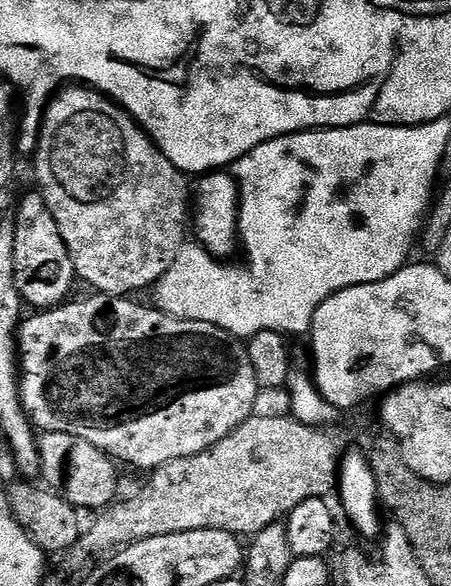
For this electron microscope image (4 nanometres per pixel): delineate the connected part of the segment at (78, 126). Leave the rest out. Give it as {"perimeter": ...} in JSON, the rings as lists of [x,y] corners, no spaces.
{"perimeter":[[[68,85],[63,88],[59,92],[59,95],[56,98],[51,100],[51,103],[48,112],[44,115],[44,124],[40,127],[40,152],[36,155],[36,179],[39,184],[38,190],[41,195],[44,196],[44,200],[46,201],[46,205],[50,209],[50,213],[54,213],[54,221],[58,221],[58,233],[62,233],[62,241],[66,241],[66,249],[70,253],[70,261],[74,265],[74,269],[76,270],[76,278],[77,280],[83,281],[85,279],[86,282],[92,286],[91,290],[93,292],[102,294],[102,295],[119,295],[121,297],[132,297],[137,293],[135,291],[144,291],[147,289],[155,288],[156,283],[161,277],[166,273],[166,269],[170,269],[170,265],[174,265],[174,257],[178,257],[178,253],[180,251],[185,250],[186,244],[184,243],[187,239],[190,239],[190,179],[189,176],[185,175],[184,172],[177,169],[172,162],[166,158],[166,156],[160,152],[156,147],[156,143],[154,140],[148,136],[147,131],[144,130],[143,127],[140,126],[139,123],[136,122],[135,119],[132,118],[132,115],[129,111],[125,111],[123,107],[120,106],[119,103],[116,103],[115,100],[109,99],[108,96],[103,95],[100,91],[94,91],[90,87],[86,87],[83,85]]]}

